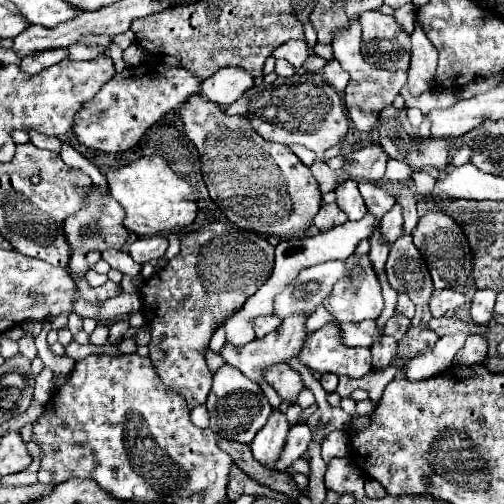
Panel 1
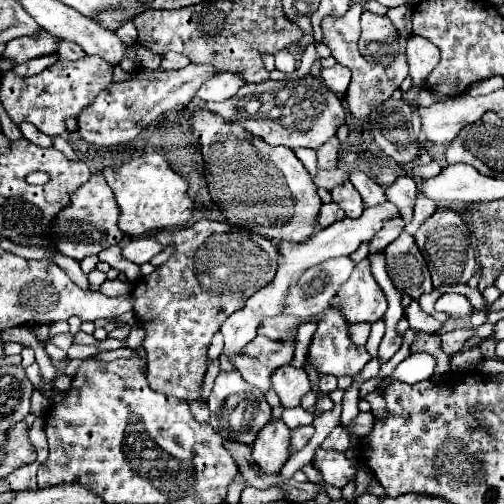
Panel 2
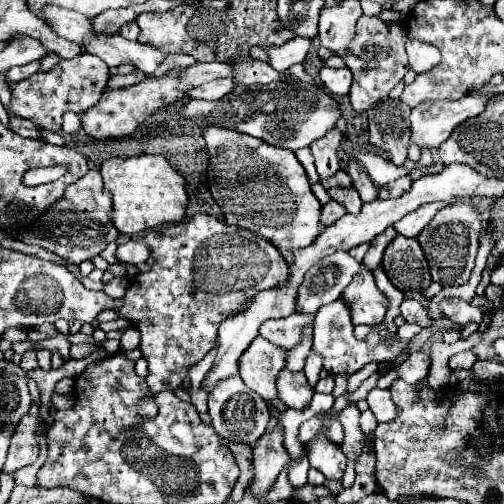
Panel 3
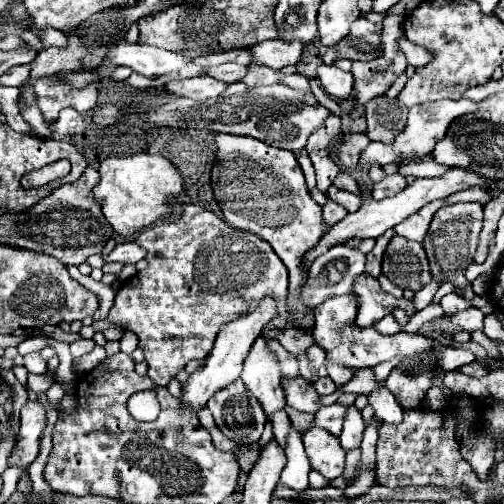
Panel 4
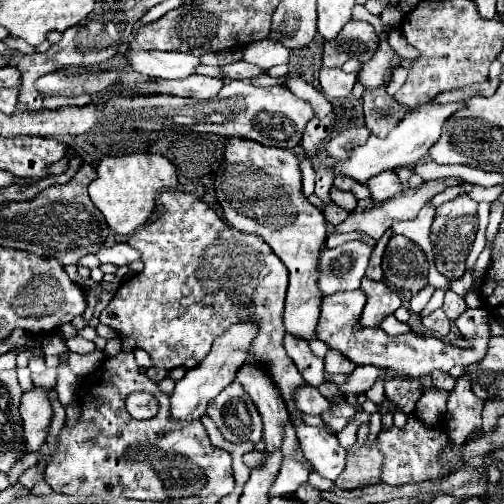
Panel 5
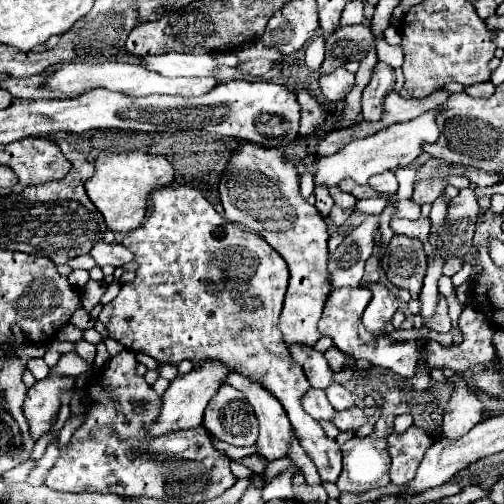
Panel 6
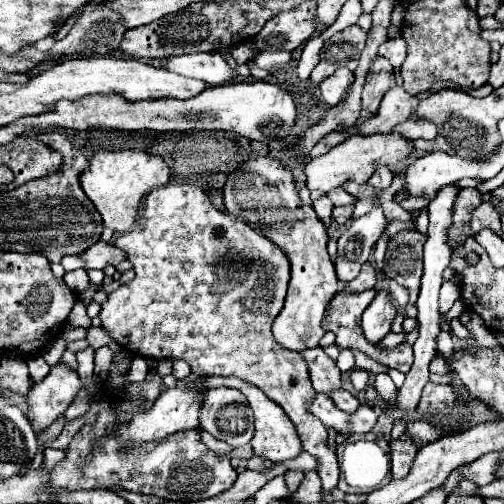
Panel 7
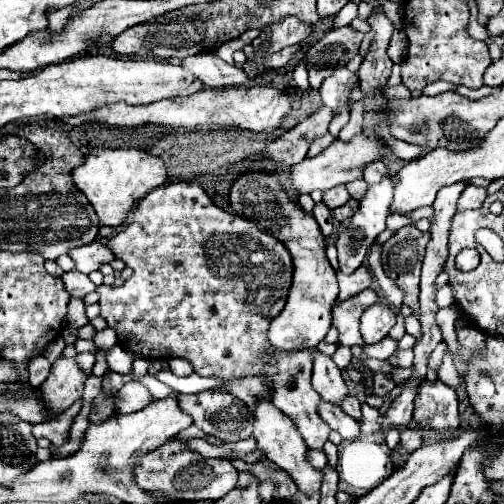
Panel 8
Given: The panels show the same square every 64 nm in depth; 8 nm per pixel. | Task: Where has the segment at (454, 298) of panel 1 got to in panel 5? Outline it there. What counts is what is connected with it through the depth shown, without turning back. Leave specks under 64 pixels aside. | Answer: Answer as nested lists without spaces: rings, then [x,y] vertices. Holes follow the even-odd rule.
[[[352,290],[352,292],[338,292],[332,296],[322,298],[322,306],[320,306],[320,320],[316,326],[316,338],[326,342],[328,348],[338,350],[344,358],[352,360],[354,364],[374,364],[380,368],[388,368],[400,376],[408,376],[408,378],[418,378],[418,376],[426,376],[434,370],[442,370],[448,372],[452,366],[462,364],[462,366],[470,366],[472,362],[480,362],[486,356],[486,344],[488,344],[488,312],[484,308],[468,308],[466,312],[462,312],[455,323],[457,328],[462,331],[463,337],[472,344],[472,348],[456,348],[452,344],[444,344],[438,338],[426,338],[426,336],[418,336],[414,332],[408,334],[400,334],[400,336],[388,336],[384,330],[380,328],[364,328],[358,322],[358,314],[361,313],[366,304],[366,296],[360,290]]]

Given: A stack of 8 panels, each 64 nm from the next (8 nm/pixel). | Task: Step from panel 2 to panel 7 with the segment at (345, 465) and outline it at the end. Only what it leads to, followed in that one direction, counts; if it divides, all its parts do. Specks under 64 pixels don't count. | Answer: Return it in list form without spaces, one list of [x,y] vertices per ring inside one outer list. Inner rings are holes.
[[[166,184],[152,190],[134,230],[116,238],[114,244],[128,254],[128,260],[134,264],[136,278],[110,292],[108,300],[102,304],[100,320],[108,336],[134,356],[154,360],[180,358],[190,364],[194,374],[238,376],[264,390],[268,398],[284,408],[296,426],[302,448],[318,460],[316,470],[322,478],[322,488],[330,494],[330,490],[338,484],[340,466],[336,452],[328,446],[326,426],[308,412],[308,404],[316,394],[308,380],[308,366],[300,352],[282,348],[272,336],[272,322],[282,310],[282,300],[290,280],[290,262],[280,248],[276,248],[276,244],[272,244],[266,236],[258,234],[252,226],[216,210],[208,194],[192,184]]]

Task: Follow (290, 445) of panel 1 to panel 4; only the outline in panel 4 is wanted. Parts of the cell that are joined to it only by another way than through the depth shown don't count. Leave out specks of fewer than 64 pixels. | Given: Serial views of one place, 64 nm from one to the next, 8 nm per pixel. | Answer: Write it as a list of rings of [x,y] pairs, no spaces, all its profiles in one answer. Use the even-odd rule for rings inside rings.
[[[340,404],[322,406],[322,408],[314,414],[314,426],[328,430],[332,436],[340,436],[340,432],[342,432],[342,422],[344,422],[344,412],[346,412],[346,408],[340,406]]]

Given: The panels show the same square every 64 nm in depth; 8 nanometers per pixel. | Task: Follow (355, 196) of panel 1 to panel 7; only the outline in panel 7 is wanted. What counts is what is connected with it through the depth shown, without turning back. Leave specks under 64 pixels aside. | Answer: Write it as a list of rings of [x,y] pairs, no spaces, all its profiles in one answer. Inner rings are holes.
[[[334,188],[328,192],[328,198],[334,202],[334,206],[346,206],[346,204],[354,204],[356,198],[350,196],[348,192],[344,192],[344,188]]]

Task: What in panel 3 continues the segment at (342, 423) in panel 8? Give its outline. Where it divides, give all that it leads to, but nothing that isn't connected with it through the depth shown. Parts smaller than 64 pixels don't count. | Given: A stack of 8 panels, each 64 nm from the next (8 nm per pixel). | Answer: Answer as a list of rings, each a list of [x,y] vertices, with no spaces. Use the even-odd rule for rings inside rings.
[[[282,368],[276,378],[276,388],[278,388],[278,398],[288,408],[296,408],[296,410],[304,410],[314,396],[314,390],[308,384],[302,370],[290,372],[288,368]]]

